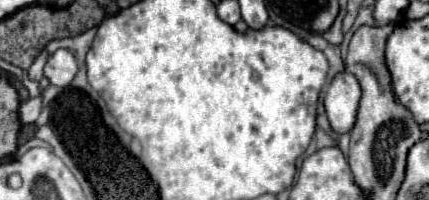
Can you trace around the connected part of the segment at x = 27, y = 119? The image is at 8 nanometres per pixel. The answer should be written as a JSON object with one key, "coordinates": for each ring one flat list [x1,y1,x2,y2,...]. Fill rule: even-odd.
{"coordinates":[[40,97,24,101,24,103,20,105,20,119,22,119,22,123,32,125,32,123,38,119,40,111,42,111,42,99,40,99]]}

